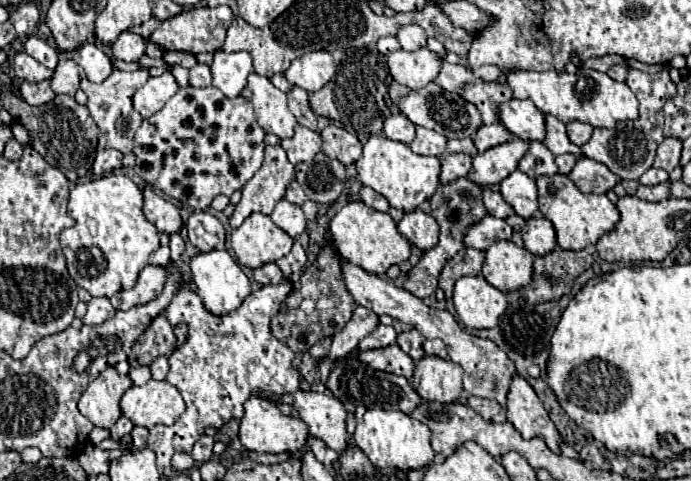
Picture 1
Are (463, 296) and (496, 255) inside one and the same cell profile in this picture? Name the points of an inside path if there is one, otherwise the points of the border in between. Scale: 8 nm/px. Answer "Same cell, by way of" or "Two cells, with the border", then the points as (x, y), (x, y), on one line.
Two cells, with the border (481, 276), (484, 276), (484, 279), (490, 285), (507, 294)

